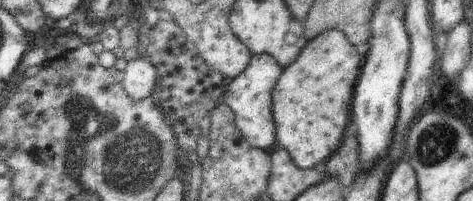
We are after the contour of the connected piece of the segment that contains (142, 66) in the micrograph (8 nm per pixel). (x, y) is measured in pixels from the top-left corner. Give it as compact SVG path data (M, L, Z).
M142 54L137 59L127 61L123 74L123 88L129 94L129 98L139 102L149 96L156 97L157 73L147 56Z

